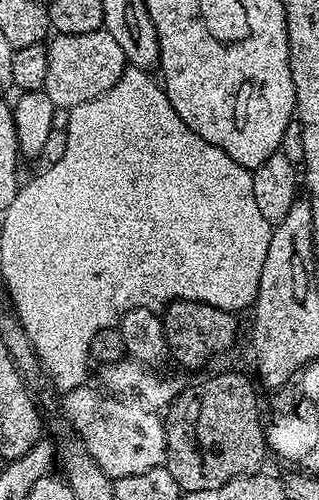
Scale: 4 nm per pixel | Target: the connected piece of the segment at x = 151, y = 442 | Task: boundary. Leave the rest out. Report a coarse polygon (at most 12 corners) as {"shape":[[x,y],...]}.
{"shape":[[80,386],[63,416],[112,478],[167,458],[163,420],[138,399]]}

